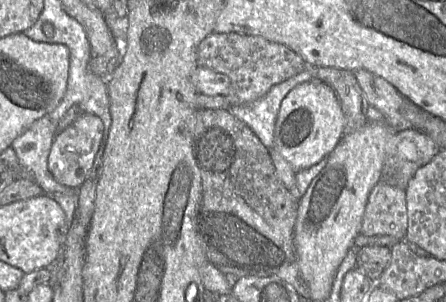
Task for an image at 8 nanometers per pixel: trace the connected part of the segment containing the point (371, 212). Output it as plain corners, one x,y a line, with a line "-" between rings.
378,182
369,194
360,234
367,237
388,235
404,240
407,220
405,191

